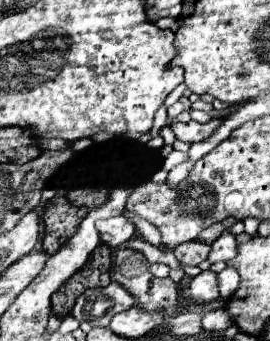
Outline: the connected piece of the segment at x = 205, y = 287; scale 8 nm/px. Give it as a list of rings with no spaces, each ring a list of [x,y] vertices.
[[[206,270],[206,272],[198,274],[196,278],[192,278],[192,282],[190,282],[190,296],[192,296],[192,300],[198,300],[198,302],[218,300],[218,296],[220,296],[218,274],[212,272],[212,270]]]

